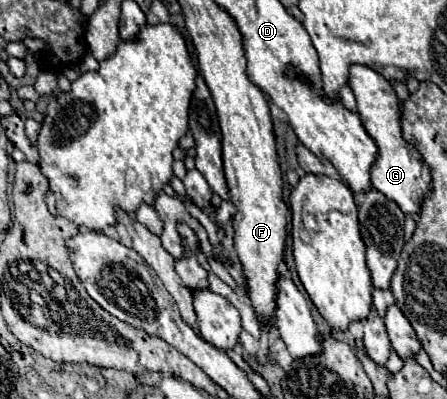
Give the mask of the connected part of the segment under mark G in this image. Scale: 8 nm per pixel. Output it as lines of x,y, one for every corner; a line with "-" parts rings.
351,65
349,67
349,87
355,93
357,99
357,113
361,115
363,127
369,133
369,137
377,143
377,159
371,169
371,183
377,191
381,191
385,197
393,199
403,213
419,213
421,201
425,193
431,187
431,175
427,165
421,157
417,157
415,147
411,147
401,137
401,125
399,125
399,97
393,91
391,83
383,79
377,71
373,71
367,65

